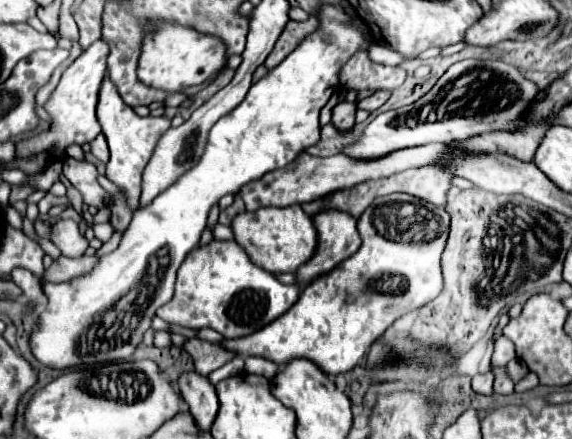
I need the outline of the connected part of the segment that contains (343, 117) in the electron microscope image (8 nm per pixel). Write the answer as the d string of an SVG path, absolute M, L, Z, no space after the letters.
M339 102L335 108L333 108L333 126L339 128L339 130L351 130L355 126L355 110L357 106L353 102Z

